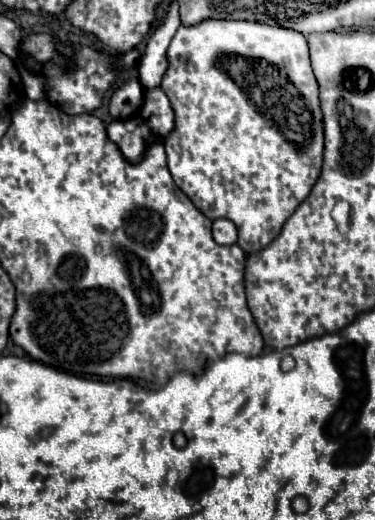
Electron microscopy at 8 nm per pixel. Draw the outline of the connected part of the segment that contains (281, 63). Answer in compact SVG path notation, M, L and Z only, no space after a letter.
M208 19L200 21L198 25L186 27L180 25L176 35L170 41L168 47L168 61L170 67L162 79L162 91L168 95L170 105L174 109L174 129L166 137L166 155L168 155L168 169L176 181L176 185L190 197L190 201L208 217L228 217L234 221L238 229L238 245L246 253L254 253L264 249L272 239L280 235L280 229L284 221L296 211L296 207L308 197L312 191L320 167L322 167L322 151L324 151L324 133L322 133L322 111L318 109L318 83L310 67L308 59L308 43L306 37L298 31L284 29L284 27L272 27L264 23L252 23L252 21L228 21L228 19Z

